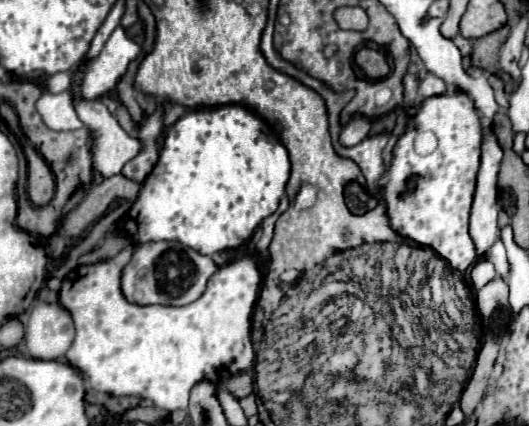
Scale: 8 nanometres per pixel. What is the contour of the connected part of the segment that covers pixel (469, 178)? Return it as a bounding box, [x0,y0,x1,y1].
[380,89,482,271]

